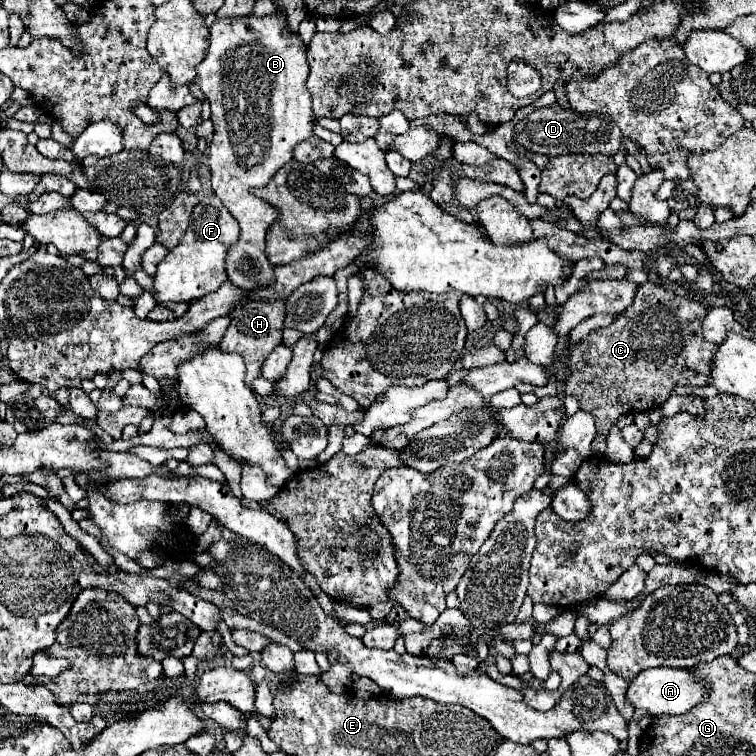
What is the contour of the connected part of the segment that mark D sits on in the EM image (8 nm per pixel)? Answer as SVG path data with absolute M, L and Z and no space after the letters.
M558 103L536 109L526 119L516 125L516 139L522 147L542 155L566 155L566 153L604 153L614 155L622 143L622 133L618 125L604 113L578 113L572 109L562 109Z

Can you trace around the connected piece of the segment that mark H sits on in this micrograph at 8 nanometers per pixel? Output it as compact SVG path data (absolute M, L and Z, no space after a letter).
M242 301L238 303L232 311L232 323L226 331L226 335L220 341L222 351L238 353L244 357L246 363L246 385L250 387L252 381L260 375L264 359L282 343L282 329L284 329L284 303L274 301L274 303L264 303L264 301Z

